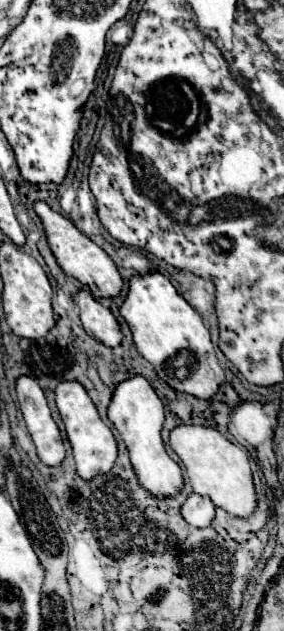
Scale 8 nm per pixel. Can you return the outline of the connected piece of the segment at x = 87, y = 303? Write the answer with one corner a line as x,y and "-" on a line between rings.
81,289
77,293
77,305
83,329
87,331
89,337
105,343
107,347
117,347
121,343
121,331
117,319
111,315
107,307
103,307
99,301
93,299
91,291

